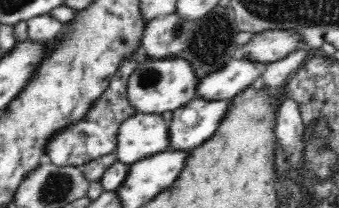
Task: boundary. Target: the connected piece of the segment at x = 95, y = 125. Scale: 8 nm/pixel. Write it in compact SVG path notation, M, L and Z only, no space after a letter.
M133 57L120 64L115 76L110 80L109 88L92 104L90 113L84 117L84 121L80 121L78 125L72 125L70 129L64 129L47 143L48 163L58 167L76 167L115 153L120 125L136 114L134 107L126 100L126 85L130 73L138 67L140 60L141 57Z

